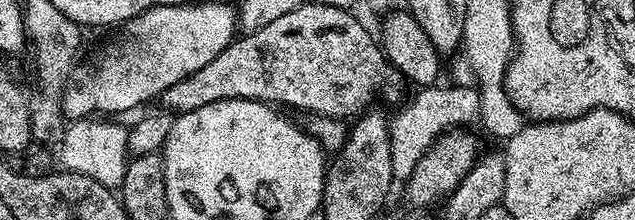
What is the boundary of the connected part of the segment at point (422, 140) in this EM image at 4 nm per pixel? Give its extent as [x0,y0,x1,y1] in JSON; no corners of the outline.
[389,85,481,181]

